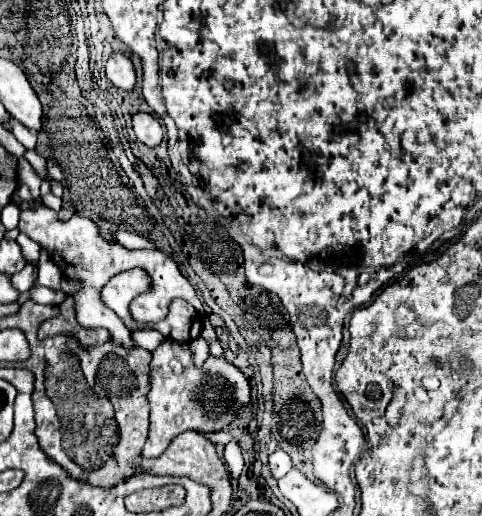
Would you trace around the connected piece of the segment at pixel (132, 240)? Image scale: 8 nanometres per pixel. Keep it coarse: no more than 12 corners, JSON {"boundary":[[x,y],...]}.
{"boundary":[[122,232],[114,234],[124,248],[154,248],[144,236]]}

